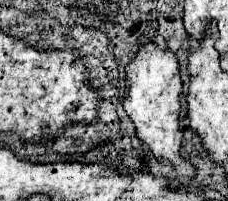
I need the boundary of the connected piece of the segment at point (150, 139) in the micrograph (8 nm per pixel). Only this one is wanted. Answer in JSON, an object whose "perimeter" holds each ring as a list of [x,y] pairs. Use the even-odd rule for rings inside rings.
{"perimeter":[[[154,42],[144,44],[134,60],[126,66],[126,82],[128,82],[128,98],[124,102],[124,110],[136,126],[138,138],[152,150],[158,160],[168,160],[180,184],[190,182],[194,178],[194,168],[180,156],[182,132],[180,132],[180,96],[182,96],[182,80],[178,70],[178,60],[172,50],[158,48]]]}

